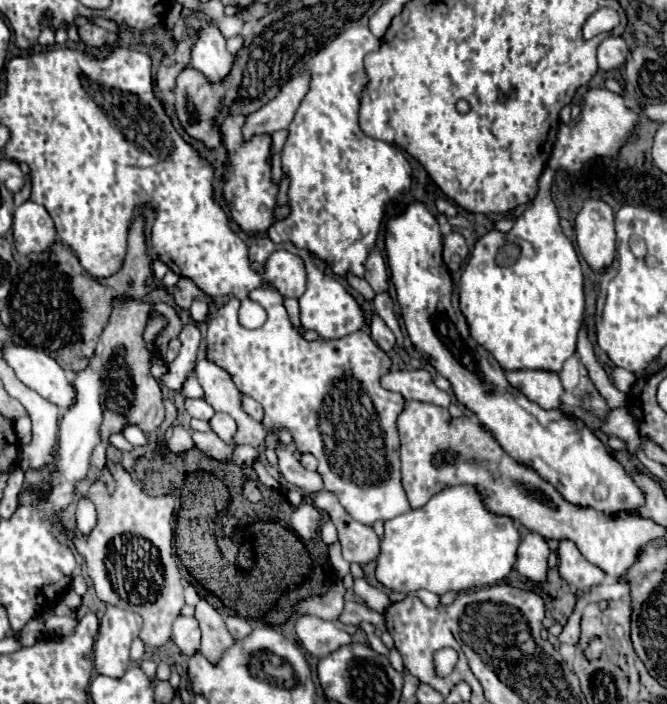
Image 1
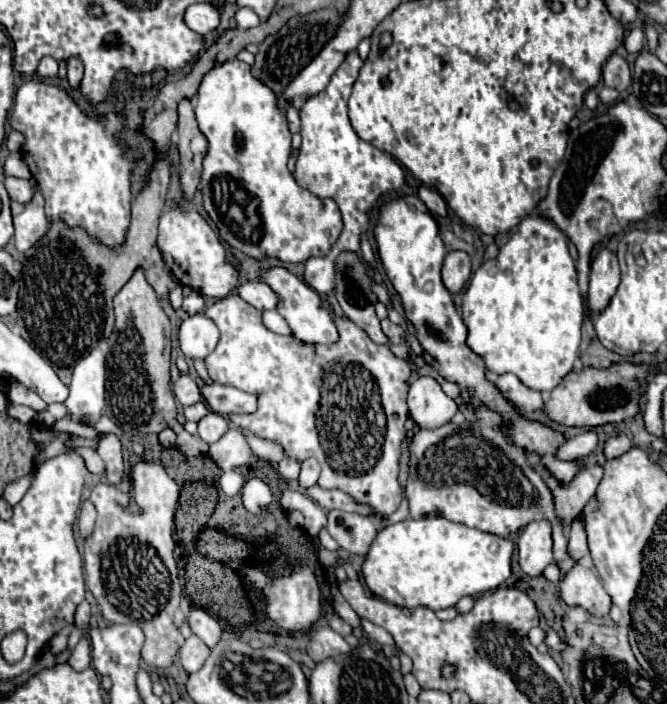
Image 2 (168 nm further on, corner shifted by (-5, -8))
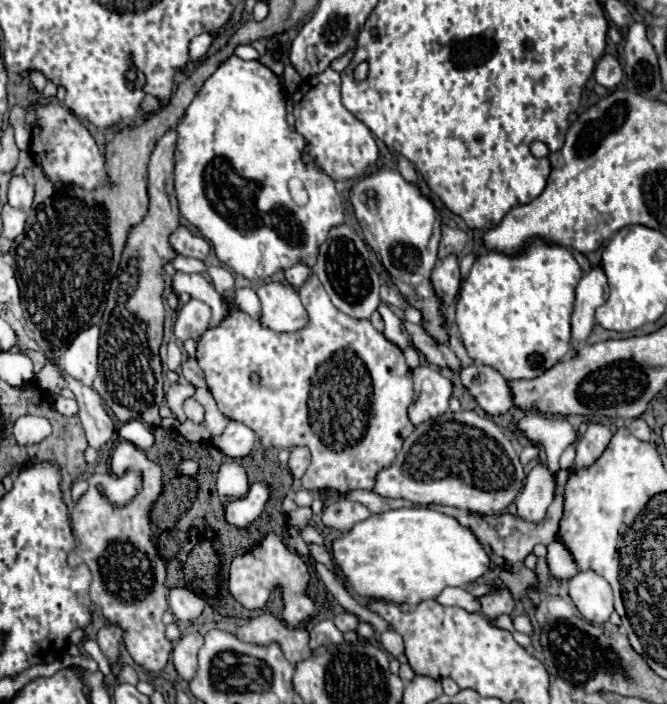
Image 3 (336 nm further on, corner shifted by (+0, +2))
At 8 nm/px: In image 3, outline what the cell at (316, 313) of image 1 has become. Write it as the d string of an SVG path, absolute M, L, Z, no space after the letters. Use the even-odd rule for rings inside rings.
M266 283L256 289L260 299L258 323L272 331L298 331L308 323L308 313L298 293L286 283Z

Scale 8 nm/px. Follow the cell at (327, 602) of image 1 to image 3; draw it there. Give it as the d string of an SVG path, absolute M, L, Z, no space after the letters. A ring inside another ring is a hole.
M340 613L334 617L334 625L342 631L342 633L348 633L348 631L356 631L358 627L358 617L354 613Z

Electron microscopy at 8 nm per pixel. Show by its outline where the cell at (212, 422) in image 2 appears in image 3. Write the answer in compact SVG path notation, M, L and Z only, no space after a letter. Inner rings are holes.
M192 397L184 401L184 413L194 423L202 423L204 421L204 409L202 409L202 405L198 401L194 401Z

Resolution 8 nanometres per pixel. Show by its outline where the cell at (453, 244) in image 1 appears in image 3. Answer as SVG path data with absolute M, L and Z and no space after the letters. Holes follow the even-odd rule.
M448 255L444 261L440 261L432 271L432 285L436 295L442 301L442 307L448 307L460 289L460 269L458 259L454 255Z

